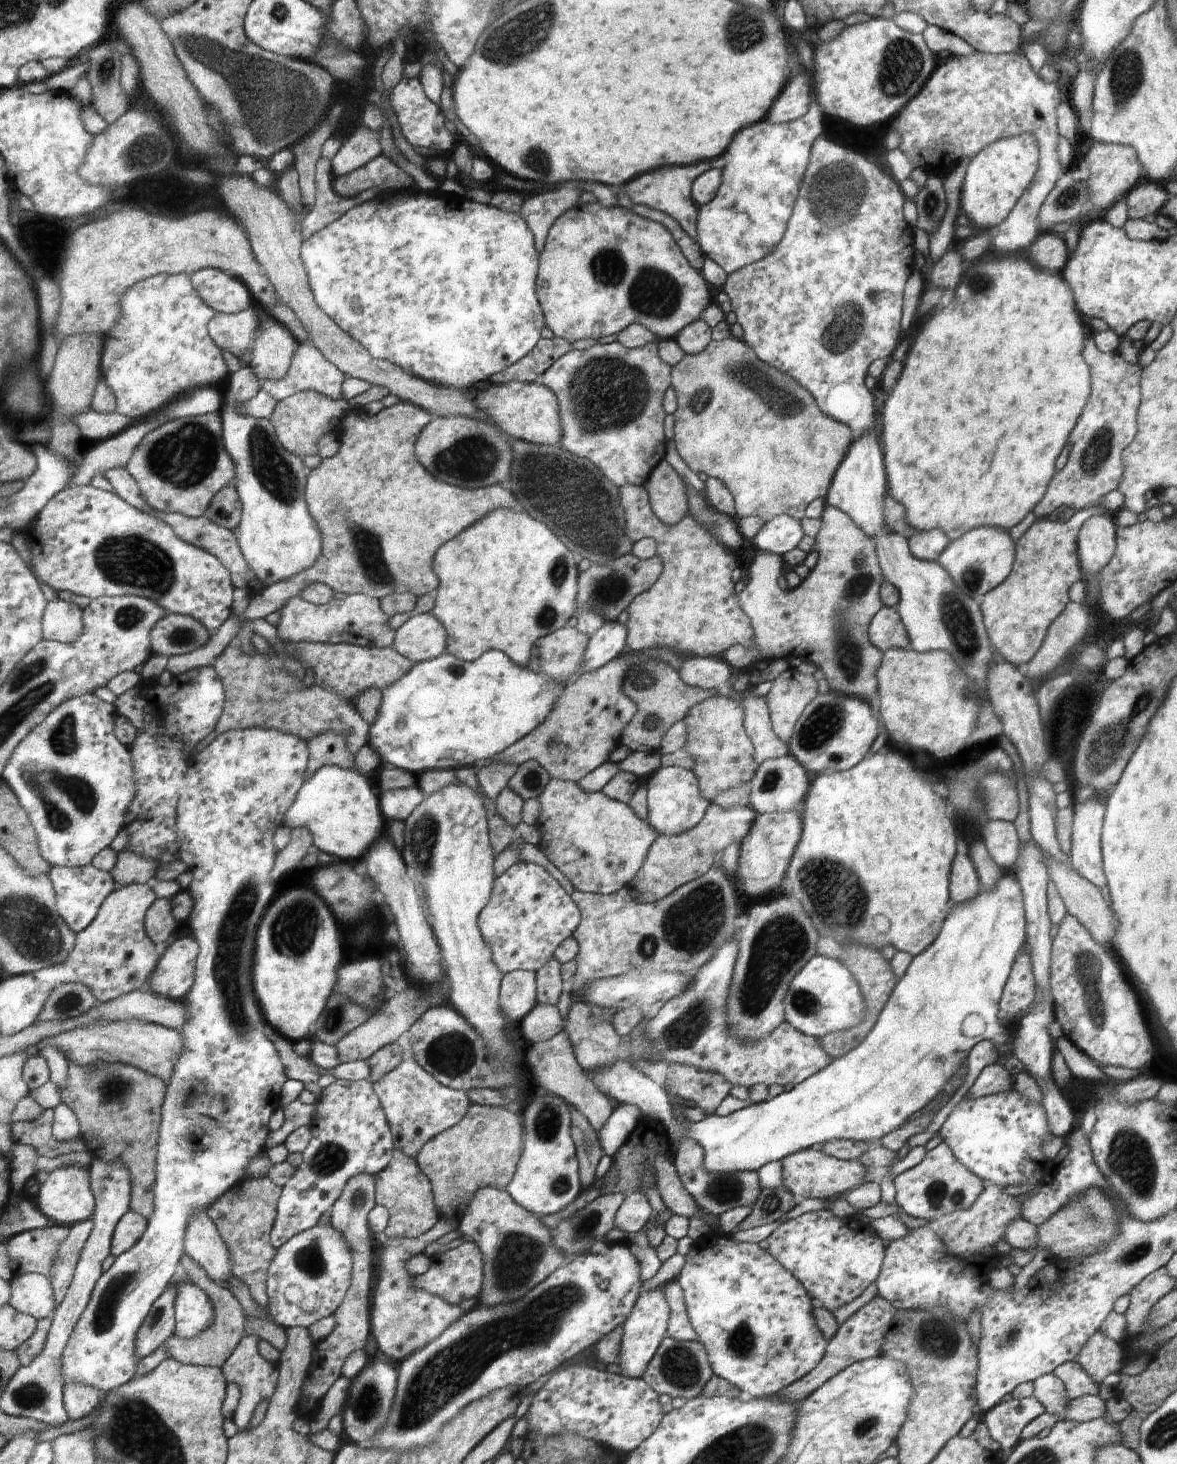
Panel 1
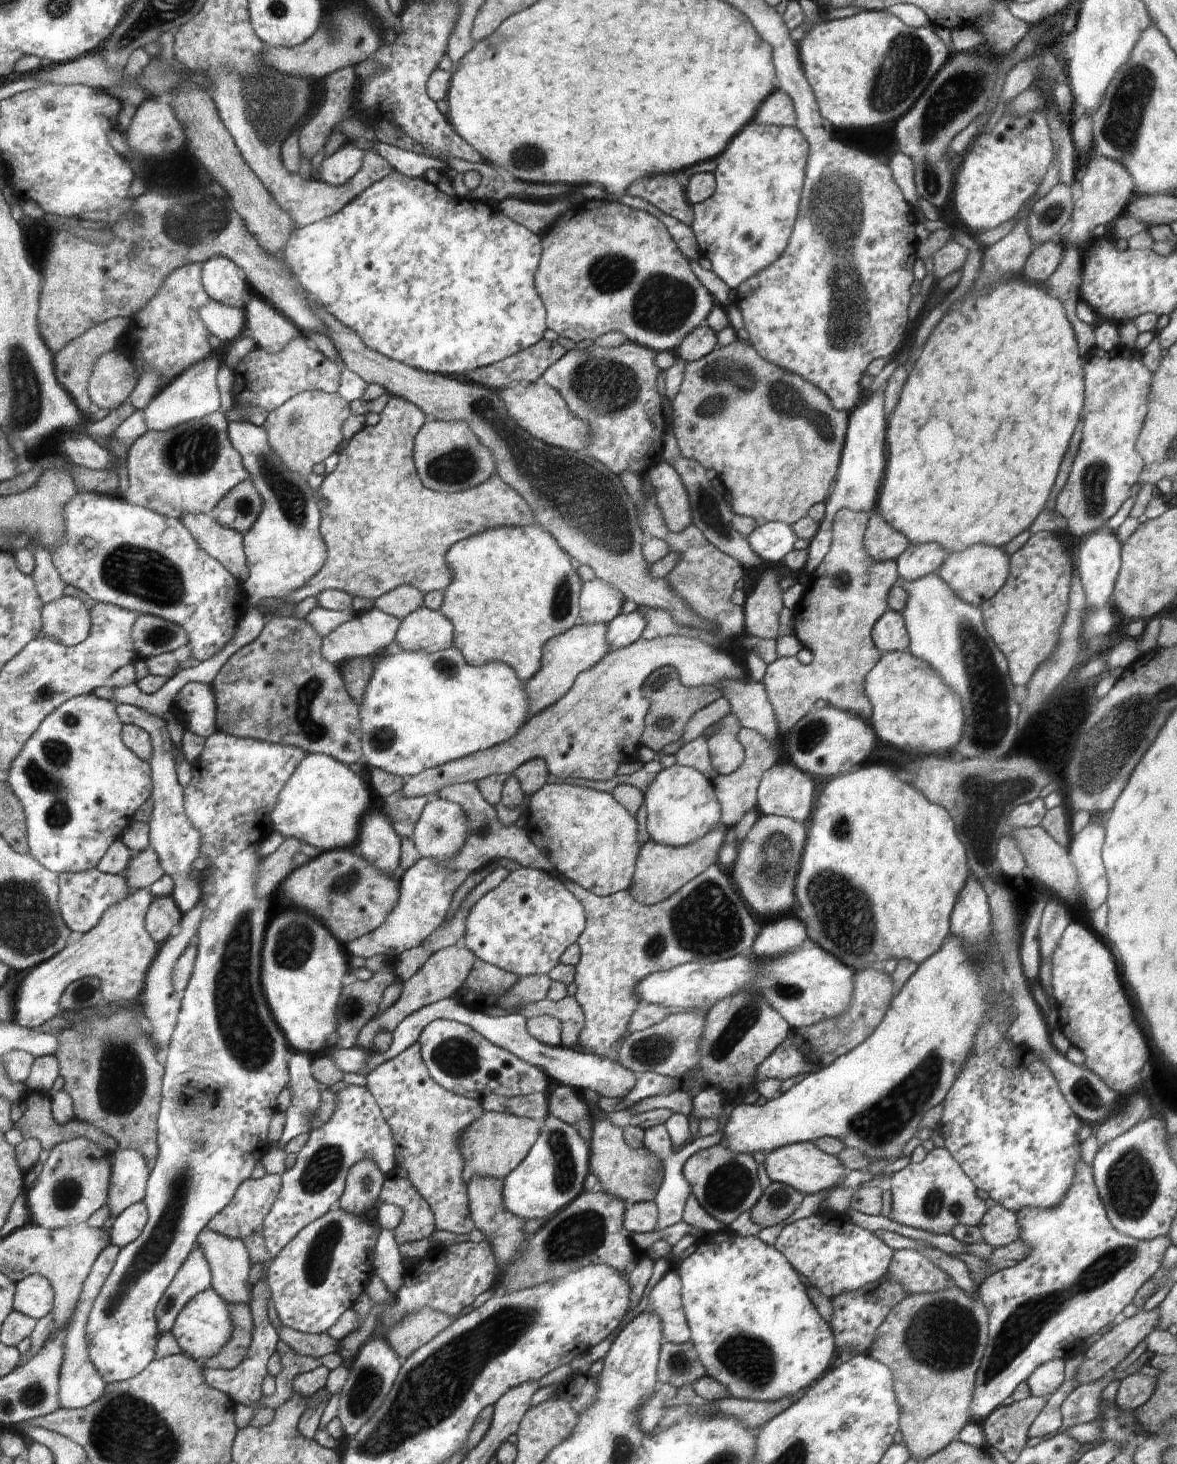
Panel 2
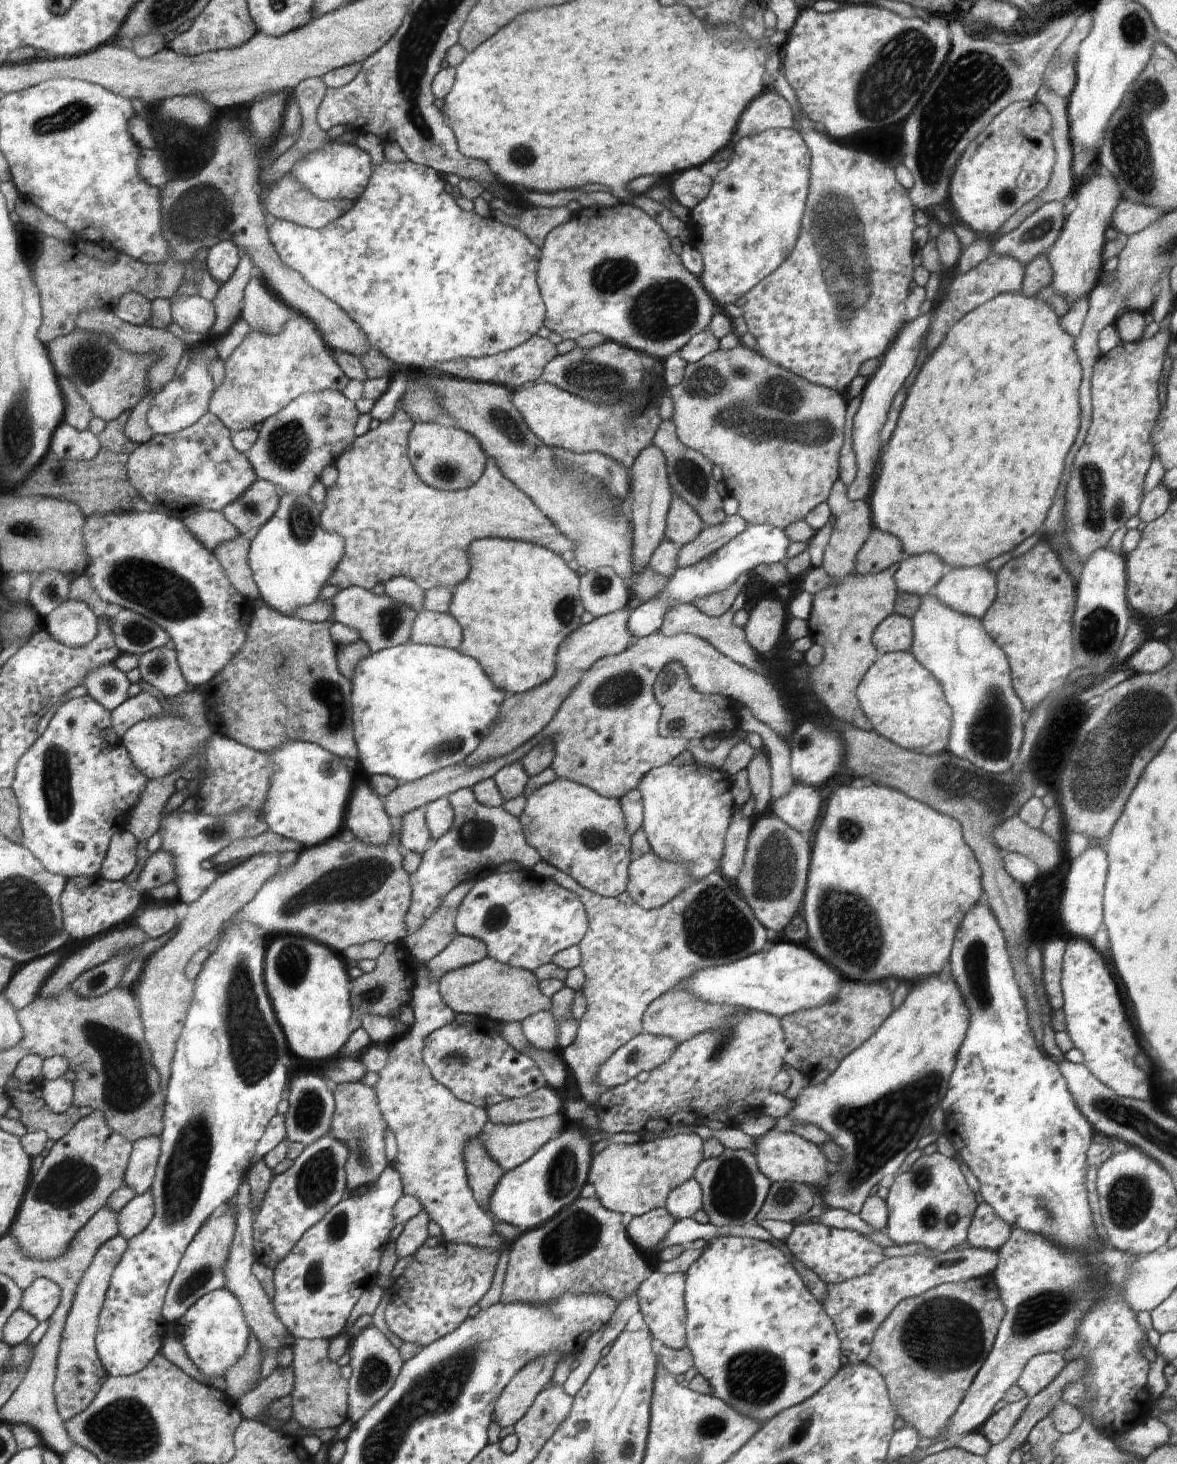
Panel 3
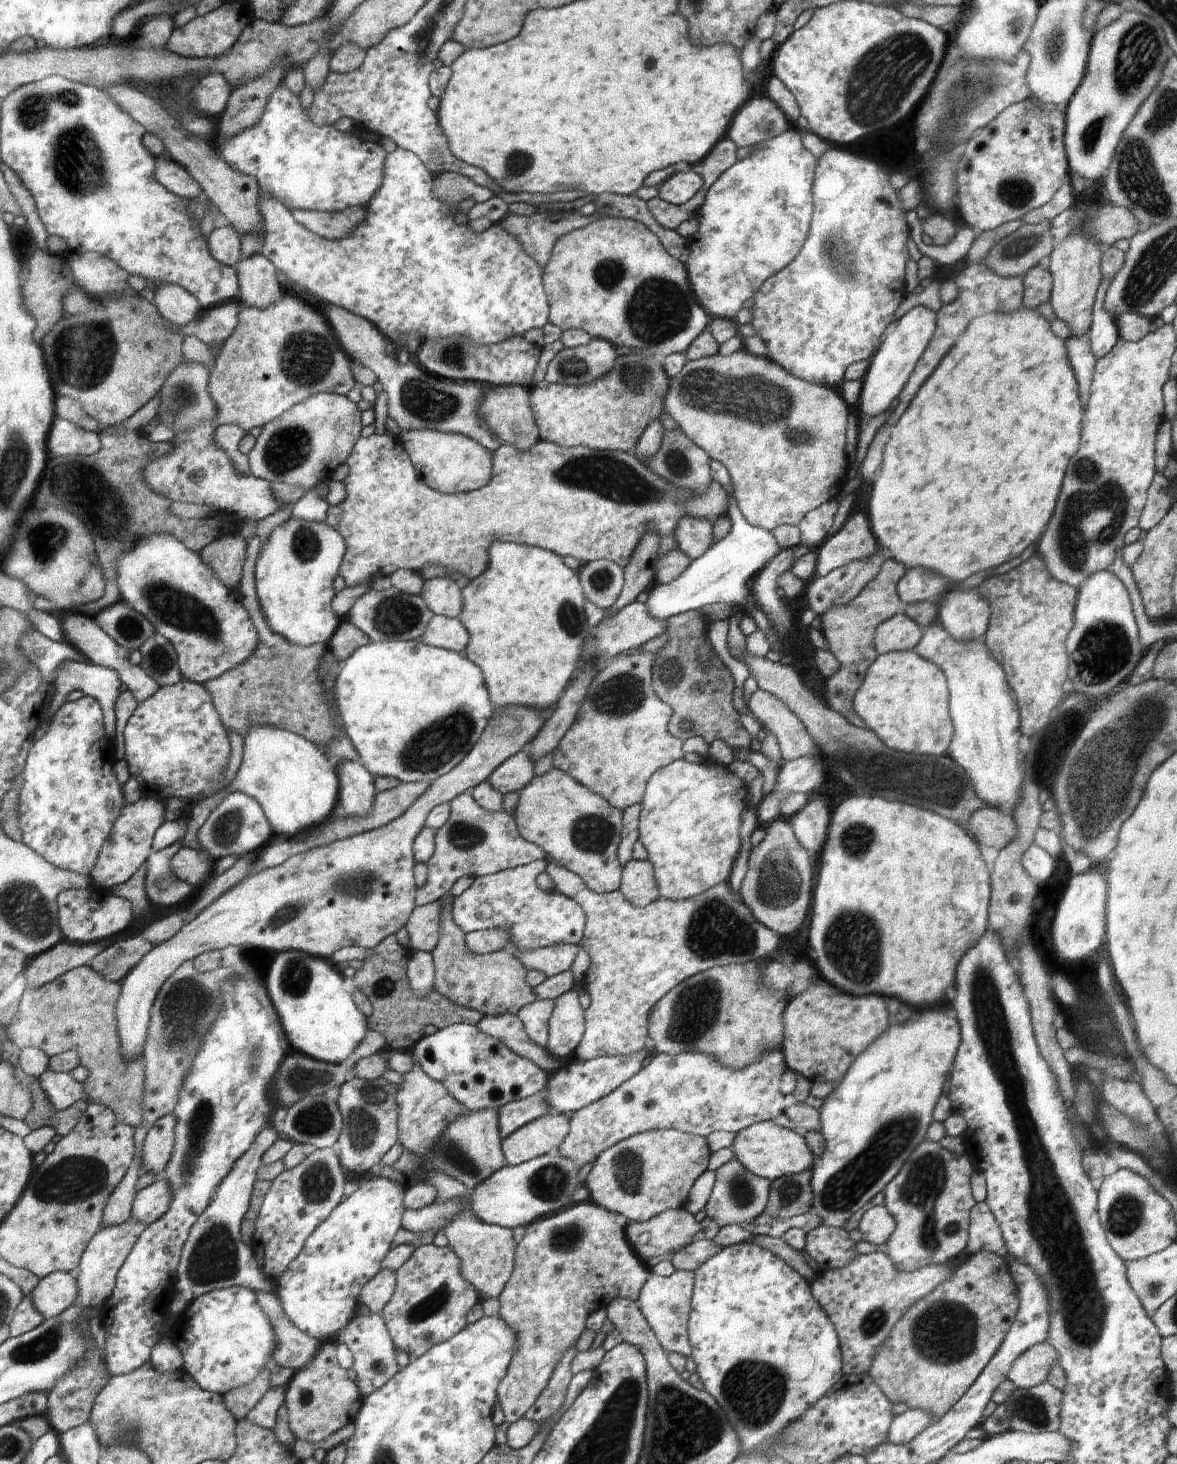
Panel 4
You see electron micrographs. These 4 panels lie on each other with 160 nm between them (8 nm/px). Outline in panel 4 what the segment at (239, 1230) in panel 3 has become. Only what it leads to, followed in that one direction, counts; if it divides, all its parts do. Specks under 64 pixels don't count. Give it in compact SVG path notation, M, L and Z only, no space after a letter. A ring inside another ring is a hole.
M254 1289L258 1296L258 1304L262 1310L273 1320L279 1349L273 1358L280 1366L304 1370L317 1360L318 1353L325 1346L321 1339L314 1338L302 1331L282 1308L281 1299L275 1292Z

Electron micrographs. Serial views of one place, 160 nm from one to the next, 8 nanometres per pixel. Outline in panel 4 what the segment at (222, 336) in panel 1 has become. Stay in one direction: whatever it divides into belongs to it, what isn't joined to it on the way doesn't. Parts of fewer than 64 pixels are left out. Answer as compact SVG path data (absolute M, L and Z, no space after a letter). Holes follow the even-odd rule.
M166 283L154 291L154 306L169 323L183 327L196 320L203 311L195 295L184 287Z

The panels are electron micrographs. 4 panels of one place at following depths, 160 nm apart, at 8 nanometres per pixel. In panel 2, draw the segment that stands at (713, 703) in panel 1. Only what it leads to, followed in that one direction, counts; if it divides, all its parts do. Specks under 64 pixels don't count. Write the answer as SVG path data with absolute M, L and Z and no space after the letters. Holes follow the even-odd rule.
M726 713L716 724L713 734L705 735L712 768L720 775L733 773L744 764L745 747L737 734L742 726L734 714Z

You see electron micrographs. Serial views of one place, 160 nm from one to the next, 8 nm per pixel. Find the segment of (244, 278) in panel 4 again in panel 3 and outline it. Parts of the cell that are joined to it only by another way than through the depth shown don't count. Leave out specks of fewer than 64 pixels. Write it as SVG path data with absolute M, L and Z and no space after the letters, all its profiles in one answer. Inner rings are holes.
M256 271L245 288L240 318L256 331L277 335L292 317L293 311Z

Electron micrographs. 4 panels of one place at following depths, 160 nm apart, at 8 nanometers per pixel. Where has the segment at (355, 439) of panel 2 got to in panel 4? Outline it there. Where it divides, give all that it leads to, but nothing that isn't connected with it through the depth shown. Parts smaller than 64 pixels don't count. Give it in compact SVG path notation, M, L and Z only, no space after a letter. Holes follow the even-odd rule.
M373 433L368 437L360 436L353 444L352 452L348 455L345 462L348 466L348 475L343 481L346 488L344 500L337 505L329 505L329 511L325 518L325 523L328 526L334 527L334 530L339 531L348 544L348 552L346 553L346 562L342 561L341 575L342 580L347 587L357 587L362 583L374 581L376 576L389 577L392 573L396 573L398 569L408 569L411 571L422 572L426 566L442 566L449 572L458 571L464 580L471 581L473 578L480 577L488 568L489 562L489 546L496 541L518 543L521 545L530 545L540 547L541 549L549 550L550 552L561 554L562 556L572 556L578 560L593 561L596 559L606 559L618 563L623 568L629 565L632 556L641 542L641 538L649 533L650 529L656 529L661 536L661 545L659 554L668 553L669 550L676 549L676 530L682 518L686 517L704 517L708 520L716 520L718 517L724 517L727 513L728 494L721 484L717 481L711 482L710 486L704 493L696 496L690 489L674 486L671 482L658 476L656 472L651 471L648 467L642 464L641 460L624 451L611 450L596 450L582 445L577 447L561 447L560 445L543 441L541 438L537 443L534 443L527 451L519 451L515 446L502 445L500 448L492 452L493 454L493 476L481 489L476 489L470 492L460 494L448 494L435 491L426 482L420 479L416 467L409 457L408 451L400 443L400 441L390 433L377 434Z

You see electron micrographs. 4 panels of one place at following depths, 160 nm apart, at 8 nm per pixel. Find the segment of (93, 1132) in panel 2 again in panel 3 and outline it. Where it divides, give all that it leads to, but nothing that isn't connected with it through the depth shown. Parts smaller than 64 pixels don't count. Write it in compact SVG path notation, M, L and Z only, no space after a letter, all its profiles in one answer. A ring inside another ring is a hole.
M12 1076L2 1090L11 1099L12 1106L21 1112L20 1120L28 1133L44 1131L49 1139L60 1141L78 1121L92 1114L90 1107L73 1104L65 1113L58 1114L45 1102L40 1087L40 1081L25 1083Z

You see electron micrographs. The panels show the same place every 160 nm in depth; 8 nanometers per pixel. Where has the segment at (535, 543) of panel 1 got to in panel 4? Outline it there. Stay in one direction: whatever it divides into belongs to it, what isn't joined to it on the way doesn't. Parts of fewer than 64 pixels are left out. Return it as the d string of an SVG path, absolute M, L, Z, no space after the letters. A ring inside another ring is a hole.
M496 541L489 546L488 556L485 572L462 585L464 608L459 618L469 634L474 634L464 654L481 667L489 697L496 707L524 705L550 710L568 688L584 656L585 642L593 634L586 624L581 580L560 556L540 547Z

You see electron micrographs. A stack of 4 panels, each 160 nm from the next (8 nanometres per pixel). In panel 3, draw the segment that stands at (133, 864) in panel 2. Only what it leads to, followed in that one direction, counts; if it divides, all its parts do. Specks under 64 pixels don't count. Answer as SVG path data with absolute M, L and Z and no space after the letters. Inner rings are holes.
M160 848L144 863L140 874L131 885L139 892L145 893L172 883L176 878L176 860L168 851Z

